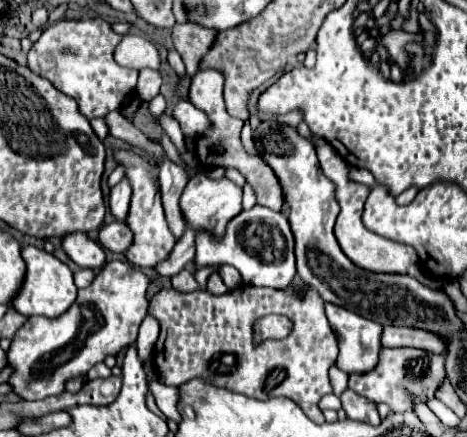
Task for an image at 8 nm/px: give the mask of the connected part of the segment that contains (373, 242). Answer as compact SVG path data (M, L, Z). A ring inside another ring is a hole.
M323 145L321 149L317 149L317 157L319 157L319 165L323 169L323 173L335 183L335 195L337 195L337 201L341 205L341 213L337 217L337 223L335 223L335 237L343 249L343 253L359 267L363 269L369 269L369 271L377 271L377 273L407 273L411 277L417 277L419 281L431 285L431 287L439 287L441 283L433 281L433 279L427 279L423 275L423 271L419 269L419 257L415 253L415 249L411 249L409 245L403 245L403 243L395 243L391 239L385 239L377 233L371 233L363 221L361 221L361 211L363 211L363 205L365 205L365 199L367 199L367 193L369 193L369 187L367 185L361 185L361 183L353 183L349 181L347 173L349 173L349 165L347 161L343 161L343 157L339 157L339 153L335 153L335 149L331 149L331 145Z

